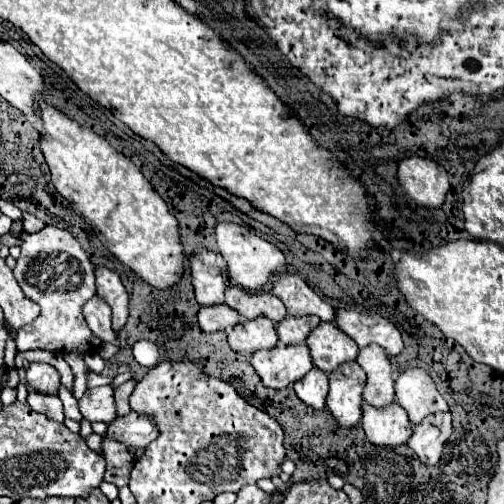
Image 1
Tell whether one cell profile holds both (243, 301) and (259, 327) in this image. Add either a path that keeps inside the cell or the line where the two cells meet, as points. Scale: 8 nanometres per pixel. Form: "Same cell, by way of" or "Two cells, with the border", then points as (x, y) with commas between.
Two cells, with the border (242, 319), (253, 320), (254, 318), (260, 316), (267, 316), (270, 320), (272, 320), (272, 322), (274, 322), (275, 325)

